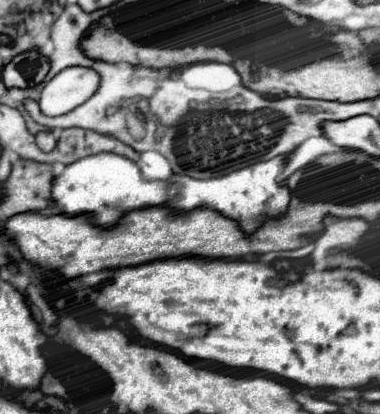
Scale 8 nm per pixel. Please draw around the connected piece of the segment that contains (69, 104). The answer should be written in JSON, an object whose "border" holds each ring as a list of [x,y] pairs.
{"border":[[[67,67],[45,83],[39,107],[45,115],[65,115],[83,105],[99,85],[101,77],[89,67]]]}

